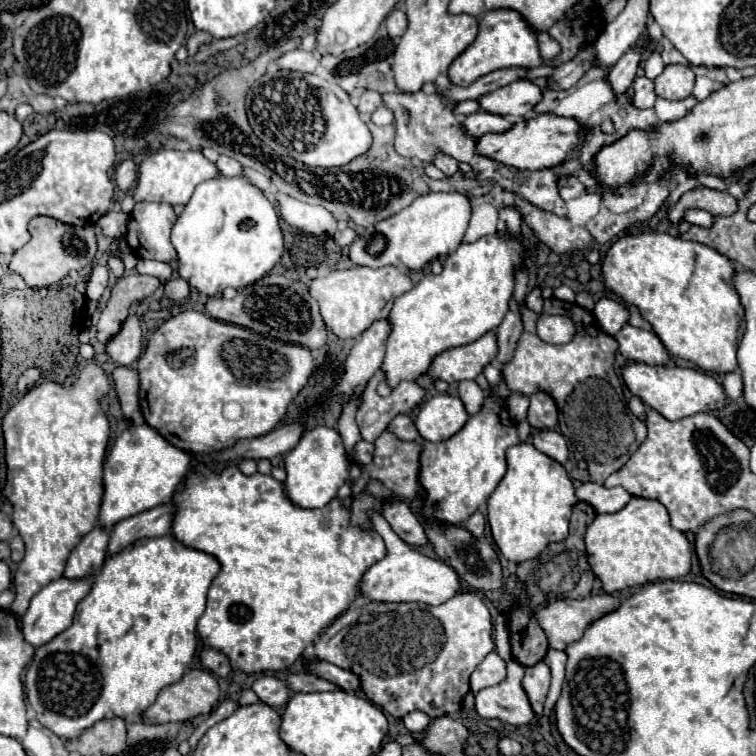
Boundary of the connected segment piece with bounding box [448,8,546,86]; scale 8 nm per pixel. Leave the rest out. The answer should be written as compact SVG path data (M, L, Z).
M498 8L498 10L488 10L480 18L480 32L476 40L450 64L448 76L452 84L458 86L468 86L480 76L500 70L500 68L538 68L544 66L546 62L540 58L538 52L538 42L536 42L538 32L522 18L520 12L508 10L508 8Z

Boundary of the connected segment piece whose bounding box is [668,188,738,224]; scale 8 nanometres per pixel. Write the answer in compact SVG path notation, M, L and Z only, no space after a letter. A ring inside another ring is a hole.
M696 188L682 194L682 198L676 202L676 206L668 214L670 222L678 224L684 212L690 208L702 208L710 212L712 216L730 216L736 212L738 206L736 206L736 198L732 198L728 192L720 192L712 188Z

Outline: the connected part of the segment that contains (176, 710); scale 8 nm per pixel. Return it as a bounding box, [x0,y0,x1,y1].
[142,668,220,724]

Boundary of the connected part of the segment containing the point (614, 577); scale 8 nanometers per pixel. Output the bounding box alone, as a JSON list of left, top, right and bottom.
[584,496,692,594]

